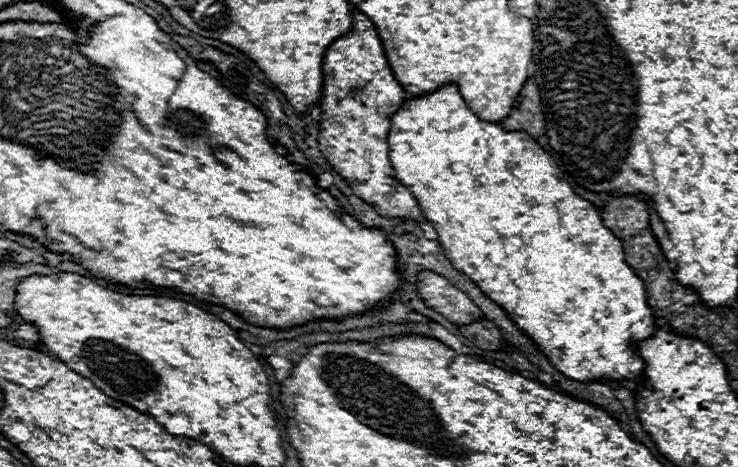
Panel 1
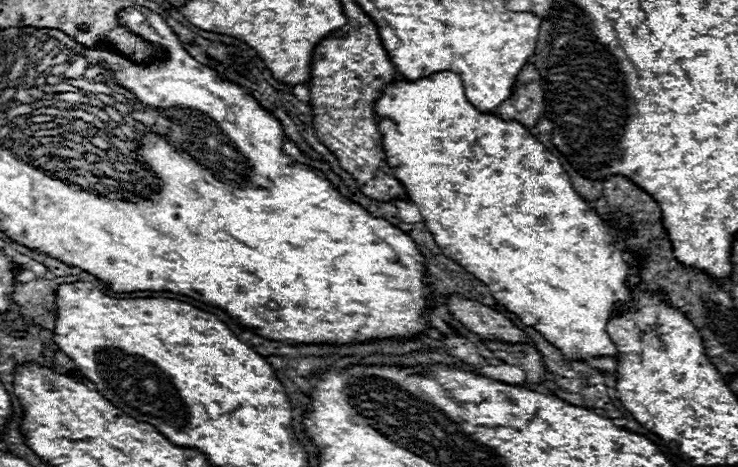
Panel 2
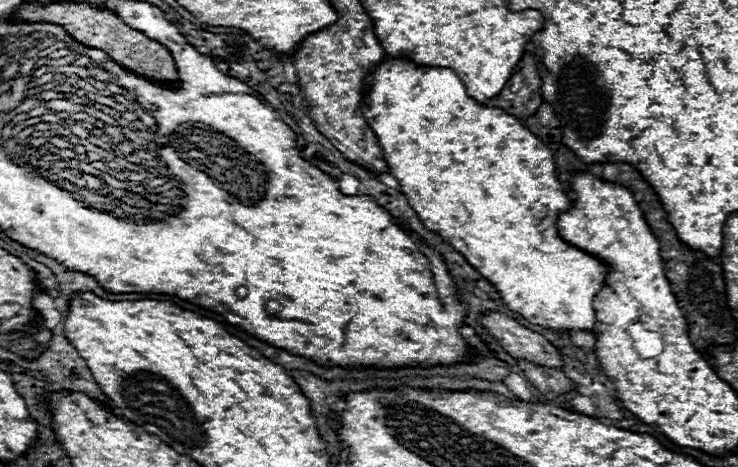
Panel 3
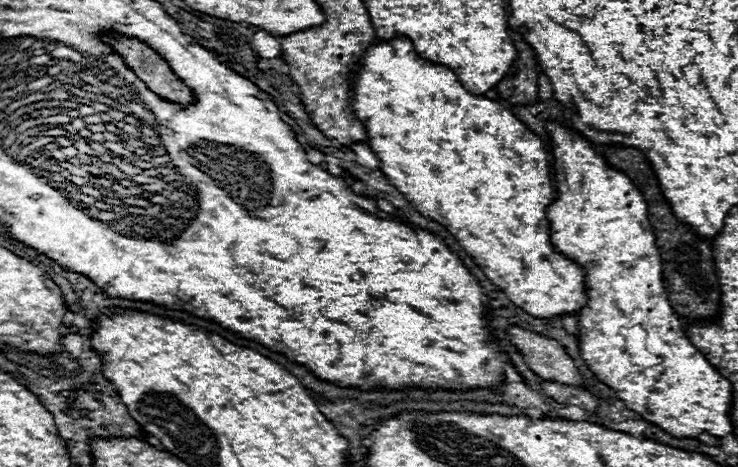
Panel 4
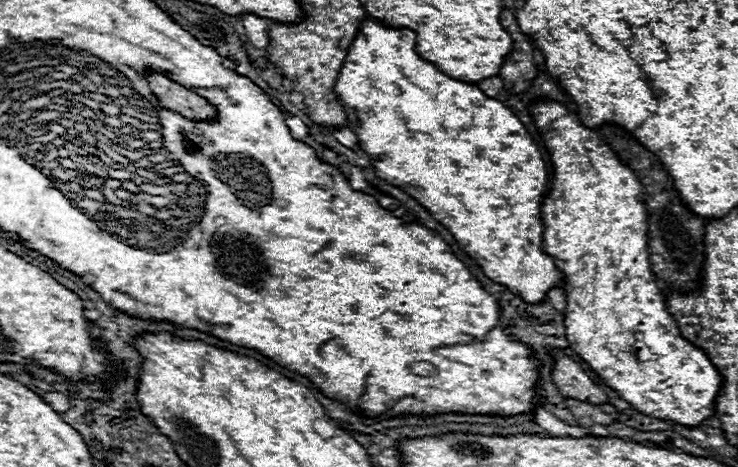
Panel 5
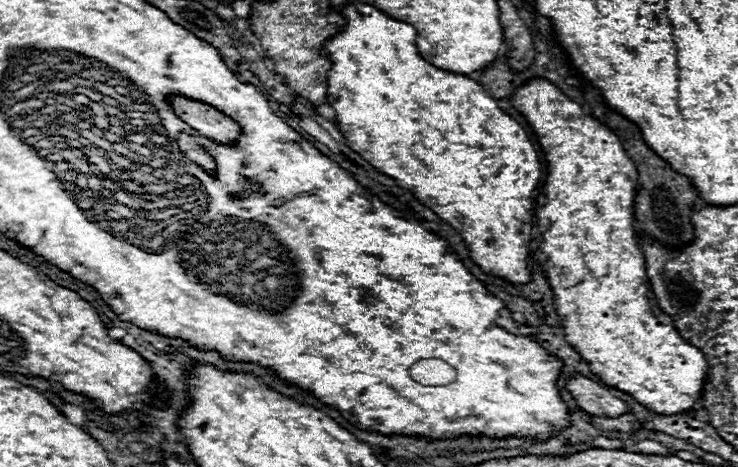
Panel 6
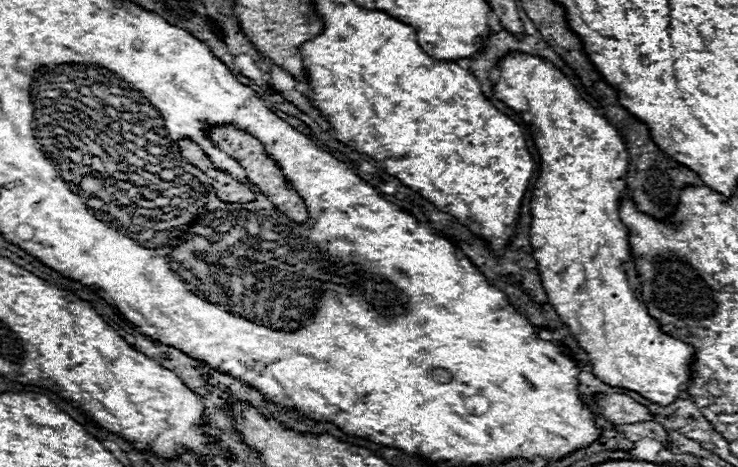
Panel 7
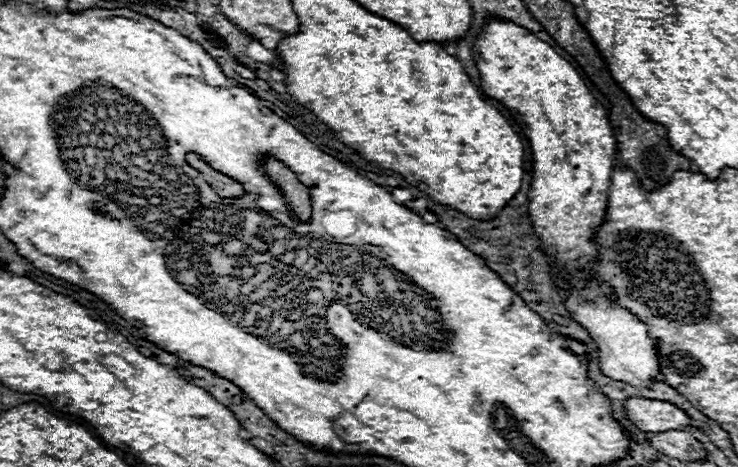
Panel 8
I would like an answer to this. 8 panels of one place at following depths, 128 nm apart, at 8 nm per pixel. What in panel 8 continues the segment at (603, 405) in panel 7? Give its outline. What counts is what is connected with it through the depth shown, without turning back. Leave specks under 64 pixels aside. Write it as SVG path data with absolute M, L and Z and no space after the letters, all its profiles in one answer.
M630 398L624 408L628 418L644 432L686 430L690 426L690 416L666 400Z

